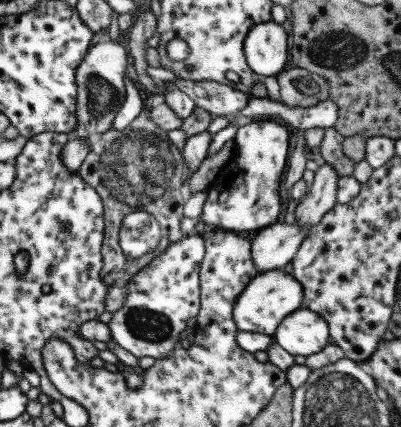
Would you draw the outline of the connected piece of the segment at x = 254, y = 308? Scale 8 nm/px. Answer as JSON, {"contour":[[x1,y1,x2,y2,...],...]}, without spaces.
{"contour":[[282,269,260,272,247,286,245,291,237,297,233,310,237,327,241,332,275,335,277,328,287,315,302,309,304,300,303,285]]}

